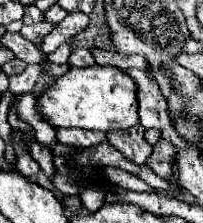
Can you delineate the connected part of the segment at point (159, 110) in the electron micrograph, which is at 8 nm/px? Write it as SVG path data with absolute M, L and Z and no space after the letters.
M133 68L125 72L131 74L131 78L137 82L137 88L139 88L139 116L141 116L143 128L157 128L163 140L175 146L175 152L179 152L179 148L187 148L187 142L177 134L175 126L171 124L167 102L159 92L159 86L143 70Z

